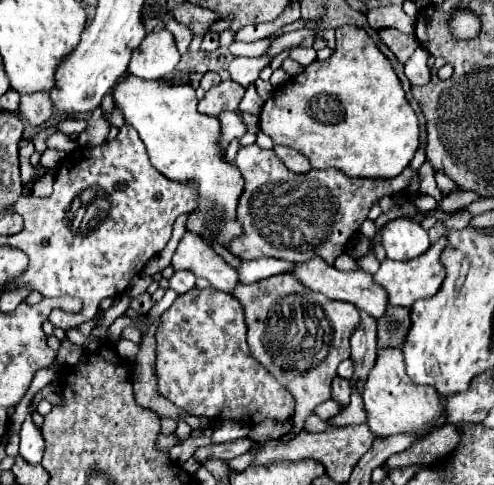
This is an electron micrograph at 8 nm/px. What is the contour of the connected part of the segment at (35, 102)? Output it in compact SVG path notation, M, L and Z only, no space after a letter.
M24 93L20 97L20 109L18 113L30 123L30 125L42 125L52 115L52 103L48 101L48 93Z

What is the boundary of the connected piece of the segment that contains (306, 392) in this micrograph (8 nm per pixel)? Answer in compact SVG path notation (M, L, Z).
M276 275L252 285L238 283L232 295L244 305L252 357L296 397L293 429L281 437L286 442L303 430L304 419L314 407L332 397L332 379L340 361L350 357L350 335L360 317L356 307L346 301L332 301L308 289L298 295L288 295L288 291L276 293L276 285Z

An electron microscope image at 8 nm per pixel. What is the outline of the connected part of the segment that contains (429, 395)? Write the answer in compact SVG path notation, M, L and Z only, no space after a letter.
M378 349L378 359L364 385L364 405L368 411L368 427L382 435L422 433L432 427L444 413L444 397L432 387L422 387L410 381L404 369L402 349Z

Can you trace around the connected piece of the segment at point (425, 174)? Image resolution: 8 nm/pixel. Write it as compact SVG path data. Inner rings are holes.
M425 161L418 170L420 179L420 193L431 195L436 199L437 204L442 200L441 191L435 181L435 171L428 161Z

